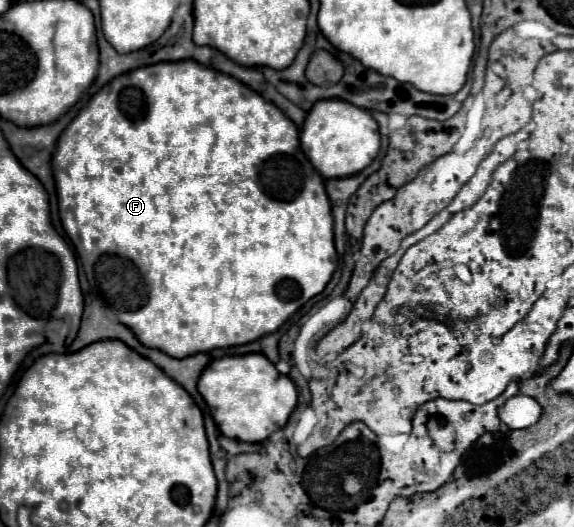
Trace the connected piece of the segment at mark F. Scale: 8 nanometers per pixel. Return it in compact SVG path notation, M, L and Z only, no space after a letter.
M195 61L157 63L149 65L147 69L123 73L107 83L69 123L53 155L53 173L59 193L59 215L89 281L95 283L107 307L113 311L119 323L127 325L135 333L141 345L159 349L177 359L219 347L245 345L263 335L275 333L295 311L299 311L311 297L319 295L325 289L337 267L333 215L323 177L309 165L305 155L299 155L301 151L297 133L297 125L287 119L287 115L279 107L267 103L259 93L233 79L231 75L199 65Z

